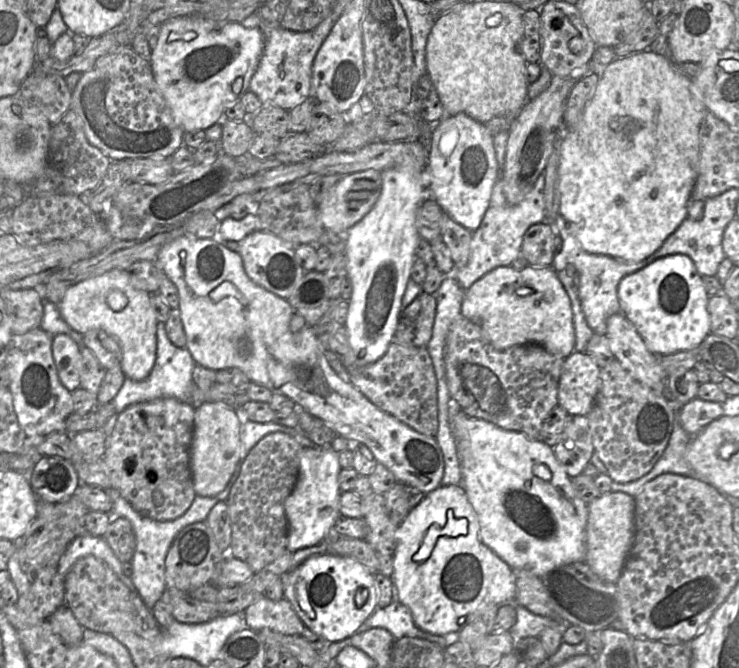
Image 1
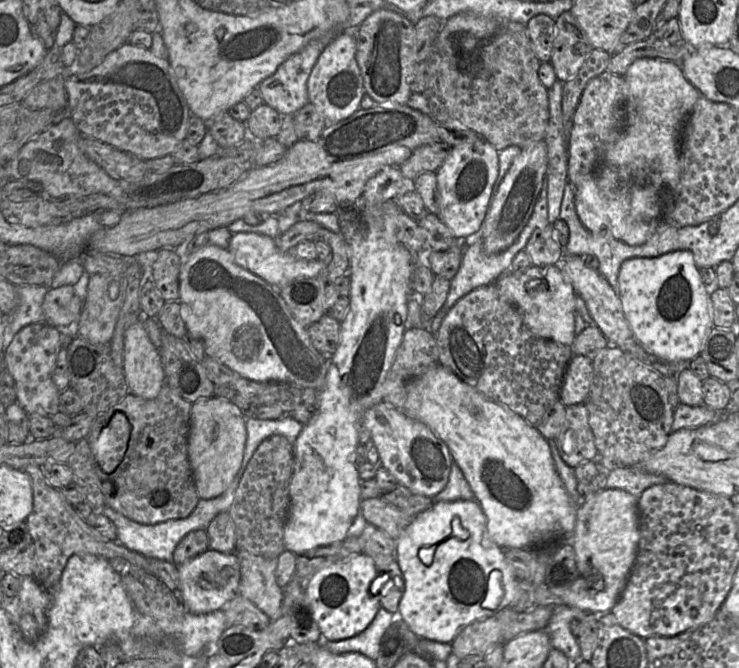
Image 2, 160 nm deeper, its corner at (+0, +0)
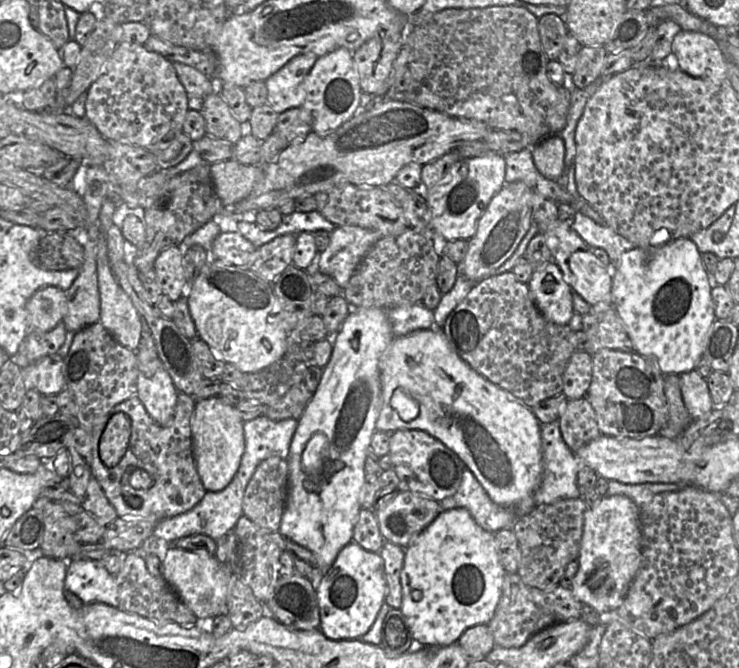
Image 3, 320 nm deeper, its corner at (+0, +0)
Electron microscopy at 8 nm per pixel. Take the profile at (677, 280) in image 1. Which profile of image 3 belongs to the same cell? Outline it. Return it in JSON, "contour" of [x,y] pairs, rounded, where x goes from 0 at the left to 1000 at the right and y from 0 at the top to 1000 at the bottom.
{"contour":[[[923,355],[894,371],[846,377],[838,400],[828,404],[827,455],[847,491],[857,525],[884,542],[897,561],[922,561],[939,554],[951,534],[959,494],[969,479],[963,431],[963,413],[954,404],[943,368]]]}

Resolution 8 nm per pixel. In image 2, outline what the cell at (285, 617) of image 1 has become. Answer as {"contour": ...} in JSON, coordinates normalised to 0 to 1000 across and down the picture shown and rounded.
{"contour":[[[319,825],[325,840],[323,891],[340,900],[367,931],[382,922],[383,880],[373,871],[375,837]]]}

